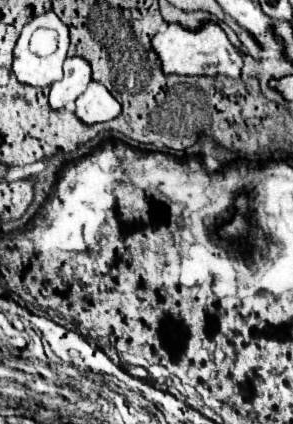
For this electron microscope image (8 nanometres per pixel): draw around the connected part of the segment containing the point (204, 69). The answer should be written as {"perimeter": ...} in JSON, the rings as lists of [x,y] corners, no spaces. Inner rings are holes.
{"perimeter":[[[179,24],[163,26],[151,40],[153,50],[161,60],[161,68],[165,74],[177,76],[229,76],[239,78],[243,60],[241,54],[231,46],[225,32],[217,24],[205,24],[199,32],[187,32],[179,28]]]}

